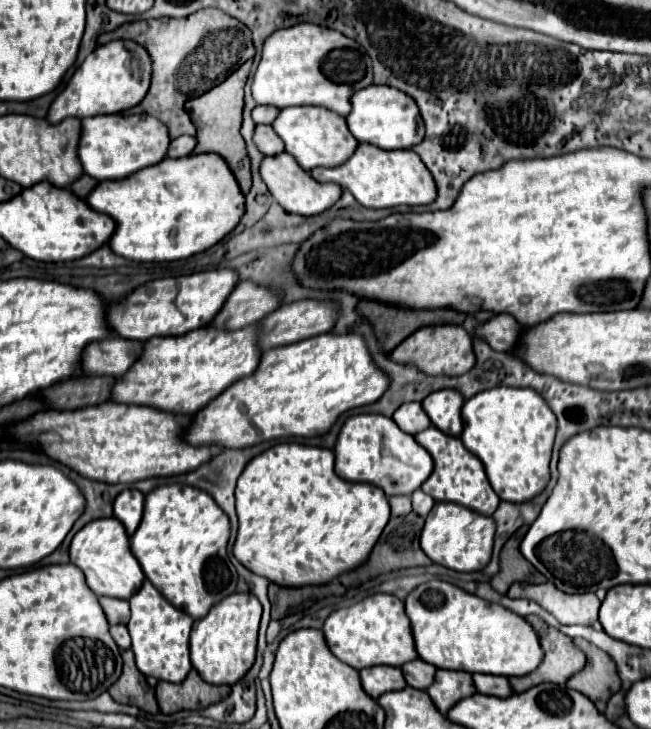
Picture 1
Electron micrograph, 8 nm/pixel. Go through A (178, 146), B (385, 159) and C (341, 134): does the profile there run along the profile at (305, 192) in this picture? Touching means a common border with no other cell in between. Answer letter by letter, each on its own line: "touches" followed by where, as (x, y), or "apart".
A: apart
B: touches (325, 182)
C: touches (296, 160)

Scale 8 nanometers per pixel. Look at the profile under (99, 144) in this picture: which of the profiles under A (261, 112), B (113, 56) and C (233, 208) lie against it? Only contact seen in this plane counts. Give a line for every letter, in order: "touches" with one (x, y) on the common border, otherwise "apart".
A: apart
B: touches (104, 114)
C: touches (124, 177)

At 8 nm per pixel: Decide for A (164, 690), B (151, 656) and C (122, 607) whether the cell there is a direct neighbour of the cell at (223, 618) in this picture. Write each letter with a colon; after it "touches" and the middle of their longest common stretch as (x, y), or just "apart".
A: touches (206, 681)
B: touches (188, 646)
C: apart

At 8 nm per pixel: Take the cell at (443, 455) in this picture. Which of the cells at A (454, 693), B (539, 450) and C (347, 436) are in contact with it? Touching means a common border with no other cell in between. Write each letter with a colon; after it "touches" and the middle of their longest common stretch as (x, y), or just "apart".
A: apart
B: touches (483, 467)
C: touches (429, 455)

